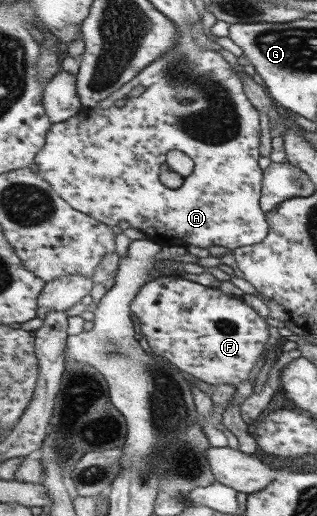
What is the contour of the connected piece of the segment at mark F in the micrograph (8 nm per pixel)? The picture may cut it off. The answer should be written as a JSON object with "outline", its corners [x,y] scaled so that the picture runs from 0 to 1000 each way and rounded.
{"outline":[[[498,537],[457,550],[420,581],[416,603],[445,626],[448,655],[464,659],[486,686],[653,744],[748,748],[767,736],[785,736],[779,729],[792,713],[804,713],[804,698],[823,698],[823,686],[849,663],[849,632],[792,593],[754,578],[716,574],[691,558],[656,558],[565,537]]]}

